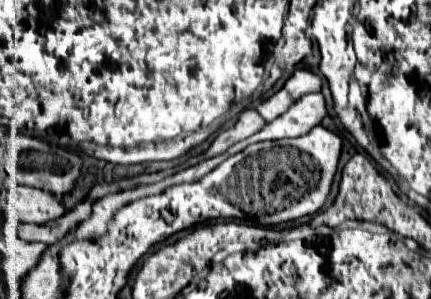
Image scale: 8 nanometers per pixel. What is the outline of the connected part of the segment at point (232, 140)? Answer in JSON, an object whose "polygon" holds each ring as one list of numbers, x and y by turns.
{"polygon":[[250,108,244,110,244,112,238,116,238,120,236,120,236,124,234,124,232,128,220,132,220,134,214,138,214,142,210,144,210,148,200,154,200,160,226,152,226,148,230,148,232,144,236,144,236,142,252,136,254,132,258,132,258,130,262,128,262,124,266,124,266,122,260,118,260,114,258,114,256,110,250,110]]}

